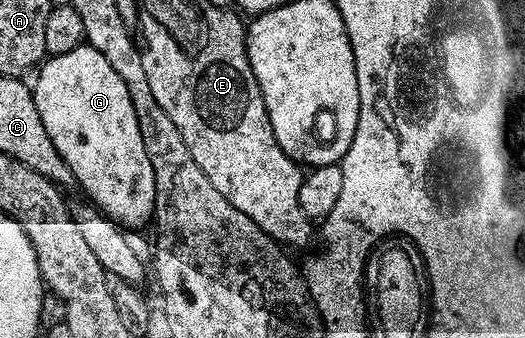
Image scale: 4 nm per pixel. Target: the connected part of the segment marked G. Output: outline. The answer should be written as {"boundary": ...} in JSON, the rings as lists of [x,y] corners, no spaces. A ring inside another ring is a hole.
{"boundary":[[[89,44],[72,48],[71,54],[55,54],[41,63],[34,91],[36,112],[44,120],[56,152],[68,164],[75,183],[87,199],[97,206],[107,218],[122,228],[142,226],[151,221],[154,213],[154,173],[152,164],[146,159],[144,144],[138,141],[138,121],[136,108],[130,107],[132,96],[128,96],[128,87],[120,81],[120,75],[112,64],[104,60]]]}

